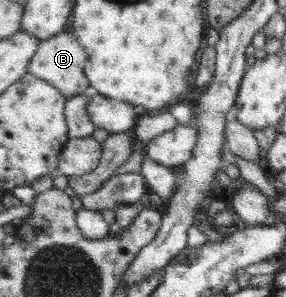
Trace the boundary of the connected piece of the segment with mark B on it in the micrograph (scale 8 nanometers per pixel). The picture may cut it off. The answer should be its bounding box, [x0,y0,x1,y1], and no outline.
[28,31,91,100]

